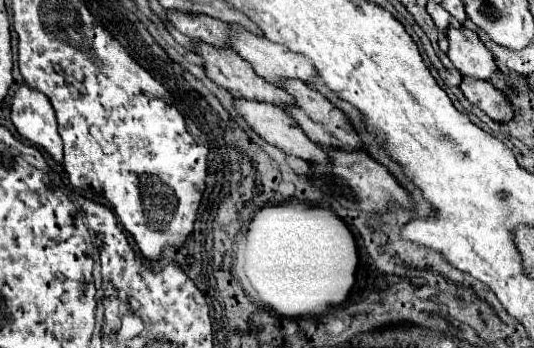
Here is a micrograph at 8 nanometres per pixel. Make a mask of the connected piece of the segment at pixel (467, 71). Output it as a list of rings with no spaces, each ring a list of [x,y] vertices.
[[[451,26],[447,30],[447,40],[449,40],[447,56],[463,76],[473,76],[477,80],[491,80],[497,74],[493,54],[481,44],[475,32],[463,26],[457,28]]]

